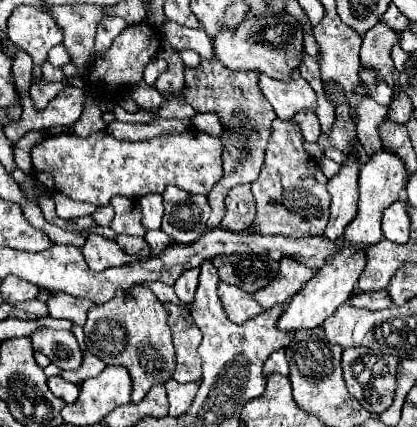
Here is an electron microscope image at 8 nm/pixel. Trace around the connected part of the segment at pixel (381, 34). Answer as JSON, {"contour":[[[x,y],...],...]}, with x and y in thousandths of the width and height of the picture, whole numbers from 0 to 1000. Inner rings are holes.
{"contour":[[[902,54],[878,82],[873,82],[873,101],[868,101],[868,119],[863,119],[863,152],[873,162],[892,162],[906,171],[906,185],[926,190],[935,204],[945,199],[940,190],[940,133],[935,133],[935,115],[945,101],[959,96],[959,77],[940,73],[935,63]]]}

